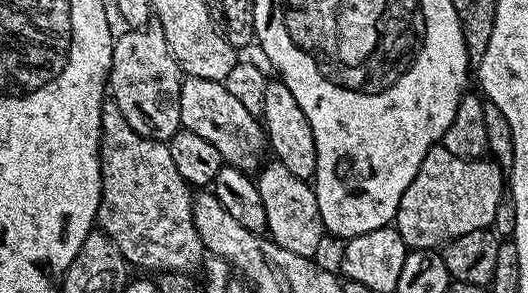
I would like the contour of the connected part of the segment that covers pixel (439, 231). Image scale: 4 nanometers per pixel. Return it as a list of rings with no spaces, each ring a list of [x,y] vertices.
[[[443,145],[428,150],[396,210],[394,226],[408,248],[440,249],[462,233],[493,226],[498,203],[506,199],[506,175],[490,160],[454,157]]]

